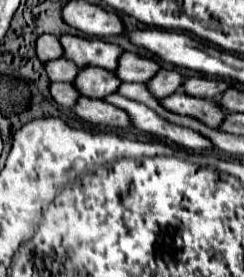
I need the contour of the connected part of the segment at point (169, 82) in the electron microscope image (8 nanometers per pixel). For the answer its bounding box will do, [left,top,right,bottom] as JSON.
[150,69,184,99]

